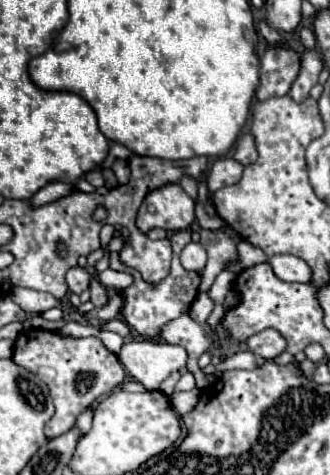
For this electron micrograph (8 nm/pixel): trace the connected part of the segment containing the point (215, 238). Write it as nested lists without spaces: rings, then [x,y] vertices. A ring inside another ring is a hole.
[[[200,230],[200,244],[208,252],[208,264],[202,270],[202,284],[200,284],[200,290],[206,292],[212,286],[214,278],[222,270],[226,270],[230,262],[238,260],[238,252],[234,238],[224,230]]]

